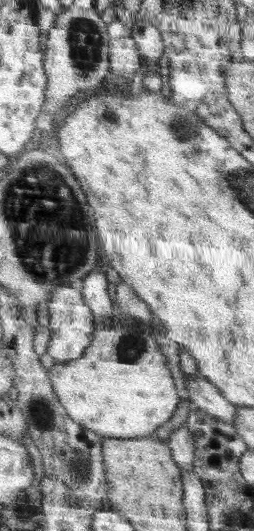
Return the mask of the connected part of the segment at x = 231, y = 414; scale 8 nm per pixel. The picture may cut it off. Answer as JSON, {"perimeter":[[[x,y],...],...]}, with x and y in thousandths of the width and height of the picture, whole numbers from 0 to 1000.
{"perimeter":[[[783,699],[776,706],[744,710],[728,704],[728,710],[740,716],[740,738],[764,766],[811,772],[843,785],[894,793],[894,798],[929,802],[937,761],[909,757],[843,719],[831,719]]]}

